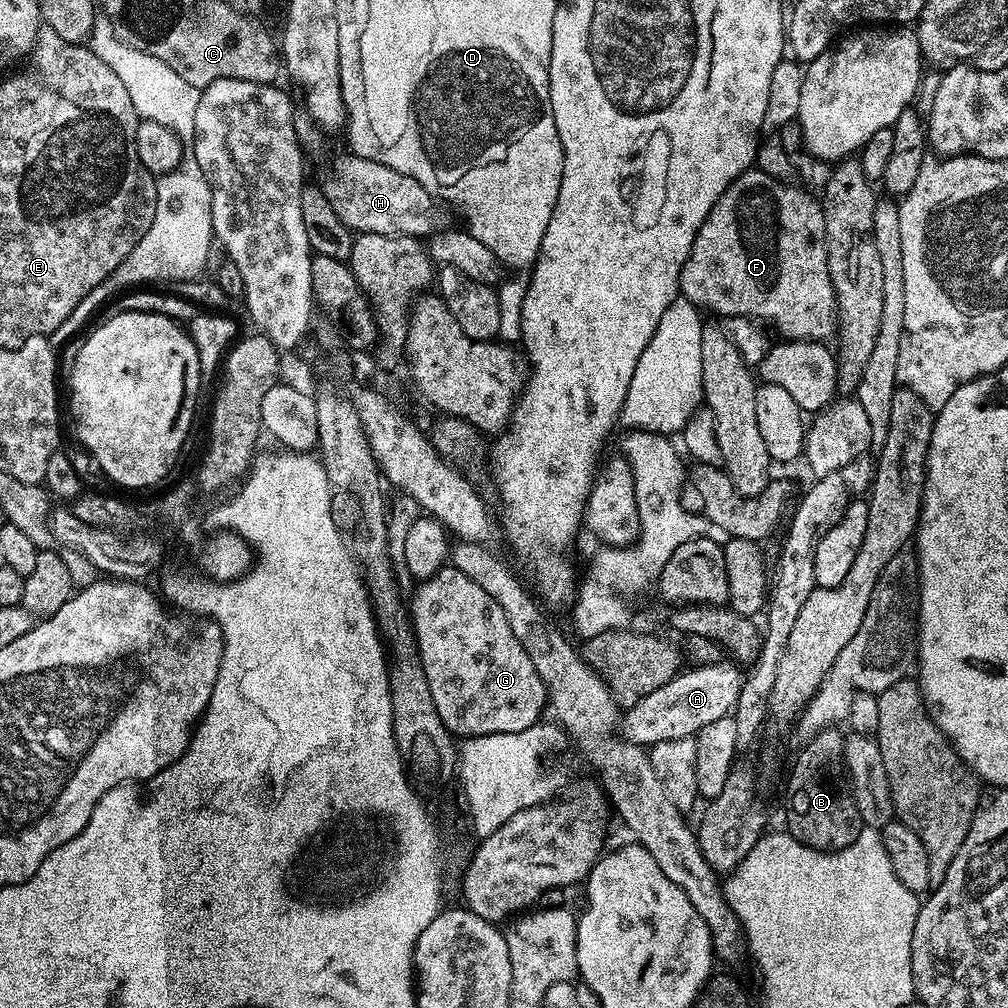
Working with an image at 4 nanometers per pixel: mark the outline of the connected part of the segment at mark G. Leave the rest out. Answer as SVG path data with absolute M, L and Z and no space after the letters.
M451 566L440 568L428 580L421 580L415 585L416 593L410 600L410 619L416 634L416 646L420 649L420 661L438 710L438 718L447 726L456 738L485 736L486 734L506 734L521 732L533 728L546 712L548 687L542 682L530 654L522 650L518 638L502 614L502 606L474 582L466 578L462 570Z

